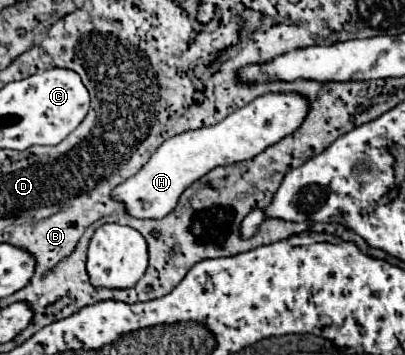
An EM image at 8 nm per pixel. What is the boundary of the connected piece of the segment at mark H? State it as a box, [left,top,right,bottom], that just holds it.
[114,92,310,218]

